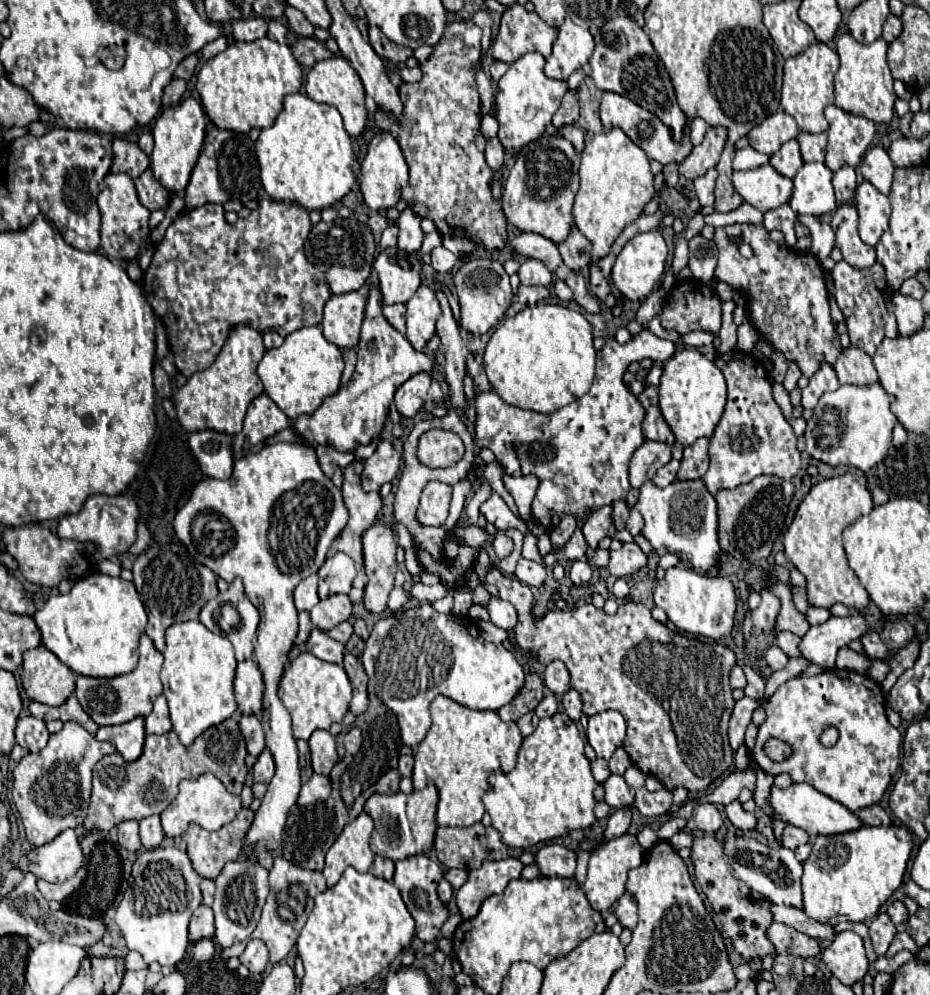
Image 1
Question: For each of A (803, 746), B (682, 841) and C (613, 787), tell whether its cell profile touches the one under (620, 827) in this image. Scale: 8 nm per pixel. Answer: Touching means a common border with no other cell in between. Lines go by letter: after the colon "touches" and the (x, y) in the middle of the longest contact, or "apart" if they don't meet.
A: apart
B: apart
C: touches (621, 808)

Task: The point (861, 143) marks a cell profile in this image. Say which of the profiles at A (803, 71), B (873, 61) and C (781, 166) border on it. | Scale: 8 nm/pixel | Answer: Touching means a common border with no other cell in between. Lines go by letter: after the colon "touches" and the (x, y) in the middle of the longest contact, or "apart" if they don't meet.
A: touches (825, 116)
B: touches (856, 115)
C: apart

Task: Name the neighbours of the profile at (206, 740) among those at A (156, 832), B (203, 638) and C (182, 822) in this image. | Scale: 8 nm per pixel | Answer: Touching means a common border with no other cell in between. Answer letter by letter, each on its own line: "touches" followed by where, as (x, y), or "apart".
A: touches (149, 815)
B: touches (200, 733)
C: touches (196, 779)

